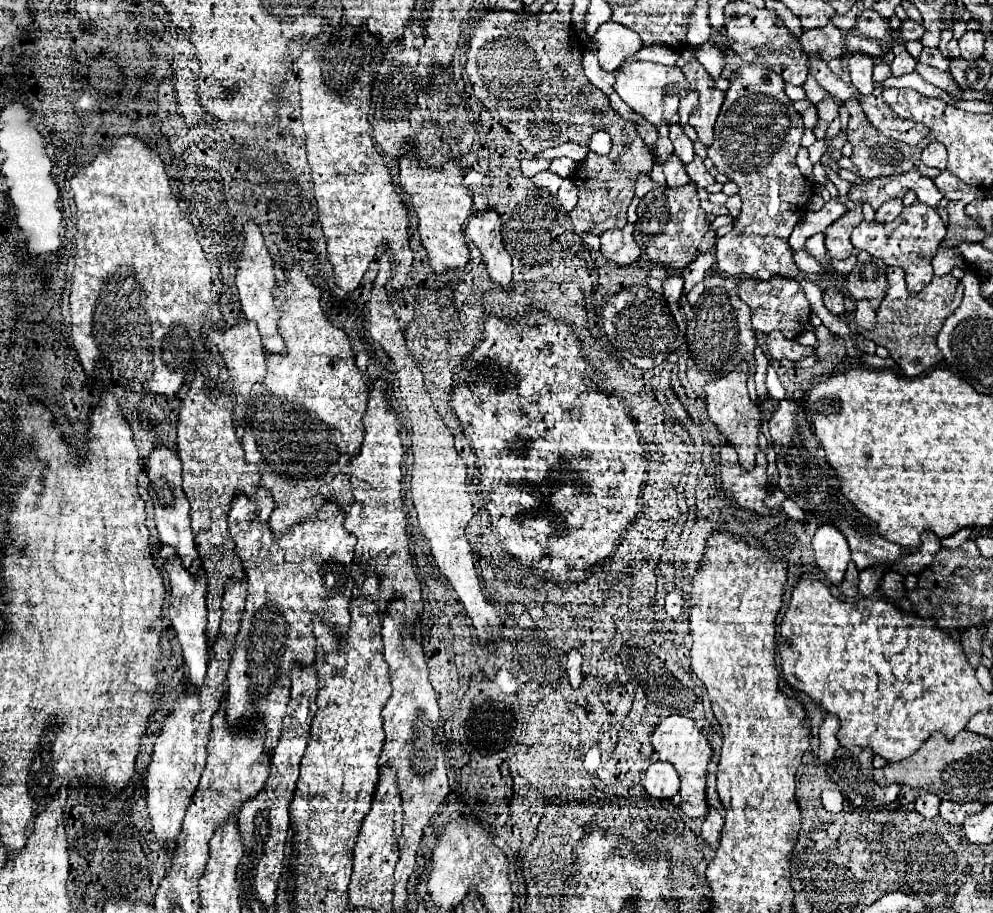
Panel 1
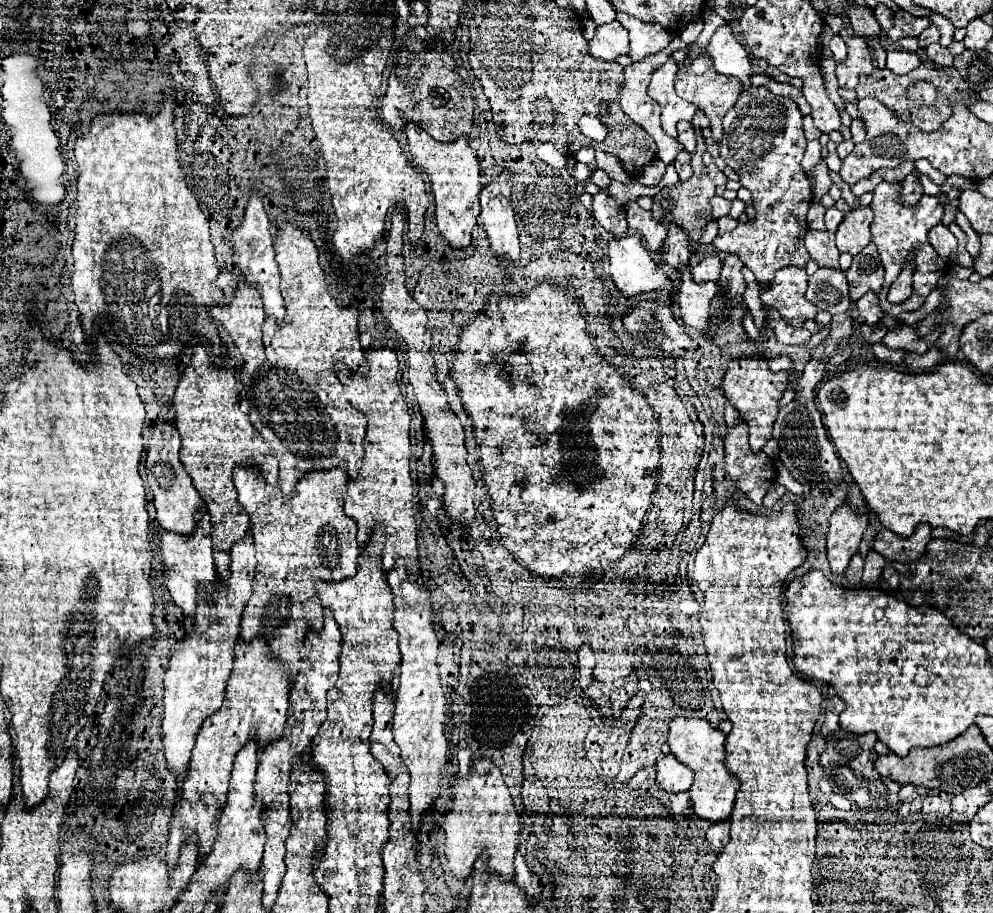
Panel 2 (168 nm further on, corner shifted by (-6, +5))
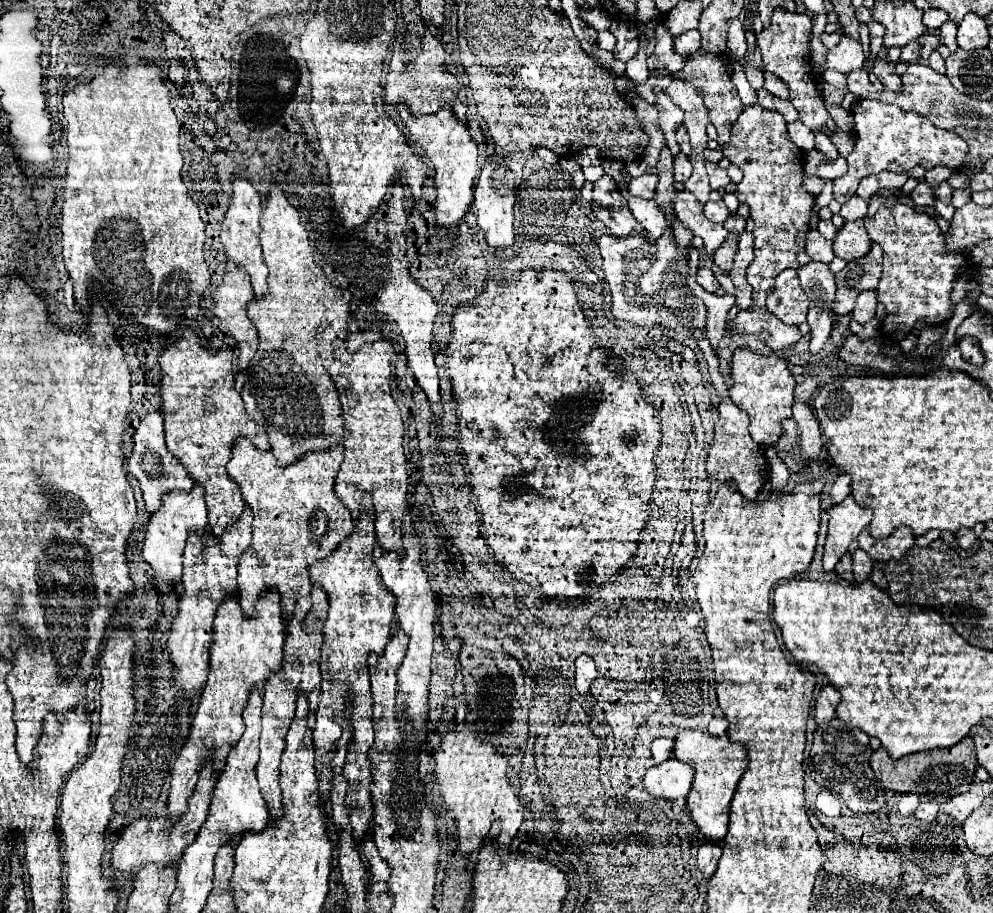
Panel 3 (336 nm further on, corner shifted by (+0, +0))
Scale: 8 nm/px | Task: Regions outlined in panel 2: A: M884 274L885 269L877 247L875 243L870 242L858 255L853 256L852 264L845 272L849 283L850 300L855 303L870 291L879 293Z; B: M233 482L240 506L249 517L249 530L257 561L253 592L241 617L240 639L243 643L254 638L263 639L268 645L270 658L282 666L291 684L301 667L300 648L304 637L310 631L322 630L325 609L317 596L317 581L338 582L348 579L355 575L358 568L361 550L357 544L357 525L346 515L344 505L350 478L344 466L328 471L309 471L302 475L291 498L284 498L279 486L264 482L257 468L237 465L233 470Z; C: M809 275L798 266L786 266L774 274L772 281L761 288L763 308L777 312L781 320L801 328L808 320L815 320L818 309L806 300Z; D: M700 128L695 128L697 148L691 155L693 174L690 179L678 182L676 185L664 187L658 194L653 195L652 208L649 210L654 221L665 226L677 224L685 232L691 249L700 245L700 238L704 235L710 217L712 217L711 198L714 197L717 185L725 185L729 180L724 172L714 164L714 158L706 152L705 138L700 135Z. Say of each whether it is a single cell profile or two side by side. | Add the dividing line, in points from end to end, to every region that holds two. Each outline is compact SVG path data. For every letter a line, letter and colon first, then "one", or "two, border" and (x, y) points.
A: one
B: one
C: one
D: two, border (705, 151), (701, 157), (702, 166), (704, 172), (716, 185)

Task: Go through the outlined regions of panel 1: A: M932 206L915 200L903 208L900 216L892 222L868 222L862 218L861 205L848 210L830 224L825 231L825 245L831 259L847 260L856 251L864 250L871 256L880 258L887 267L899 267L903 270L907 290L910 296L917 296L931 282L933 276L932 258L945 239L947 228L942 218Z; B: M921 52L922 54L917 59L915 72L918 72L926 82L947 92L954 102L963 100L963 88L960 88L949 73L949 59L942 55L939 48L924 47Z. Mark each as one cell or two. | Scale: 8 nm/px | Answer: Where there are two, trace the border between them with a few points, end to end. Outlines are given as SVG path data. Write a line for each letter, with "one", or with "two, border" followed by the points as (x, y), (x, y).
A: two, border (862, 219), (853, 228), (850, 235), (850, 241), (856, 250)
B: two, border (917, 61), (919, 60), (948, 71)

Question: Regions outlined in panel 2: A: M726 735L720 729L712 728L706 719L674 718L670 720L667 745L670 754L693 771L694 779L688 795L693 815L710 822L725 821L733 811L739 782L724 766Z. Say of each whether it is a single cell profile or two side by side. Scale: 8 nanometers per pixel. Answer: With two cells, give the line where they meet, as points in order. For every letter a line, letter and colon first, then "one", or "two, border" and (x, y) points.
A: one

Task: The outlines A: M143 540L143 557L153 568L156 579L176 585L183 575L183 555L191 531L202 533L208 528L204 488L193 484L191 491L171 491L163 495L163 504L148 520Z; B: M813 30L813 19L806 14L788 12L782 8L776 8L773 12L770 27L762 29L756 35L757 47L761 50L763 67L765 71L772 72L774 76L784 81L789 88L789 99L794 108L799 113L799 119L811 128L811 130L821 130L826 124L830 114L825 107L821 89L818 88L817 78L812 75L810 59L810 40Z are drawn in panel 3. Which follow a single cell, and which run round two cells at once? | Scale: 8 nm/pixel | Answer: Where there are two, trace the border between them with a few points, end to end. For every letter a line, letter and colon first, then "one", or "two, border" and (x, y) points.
A: one
B: one

